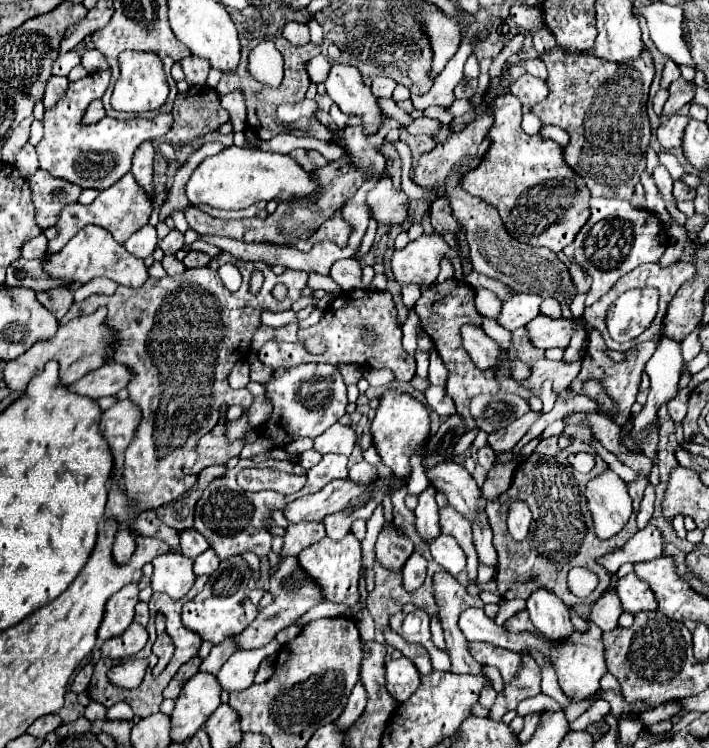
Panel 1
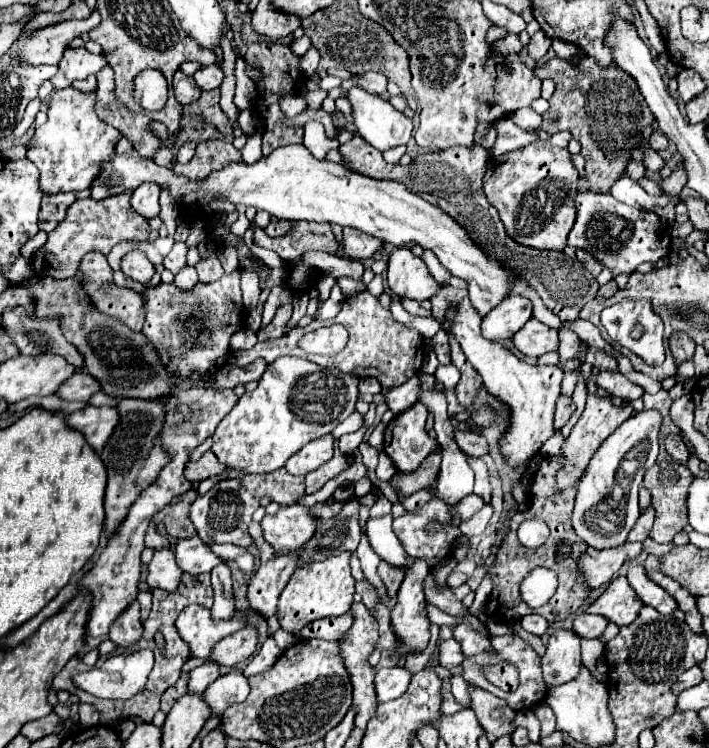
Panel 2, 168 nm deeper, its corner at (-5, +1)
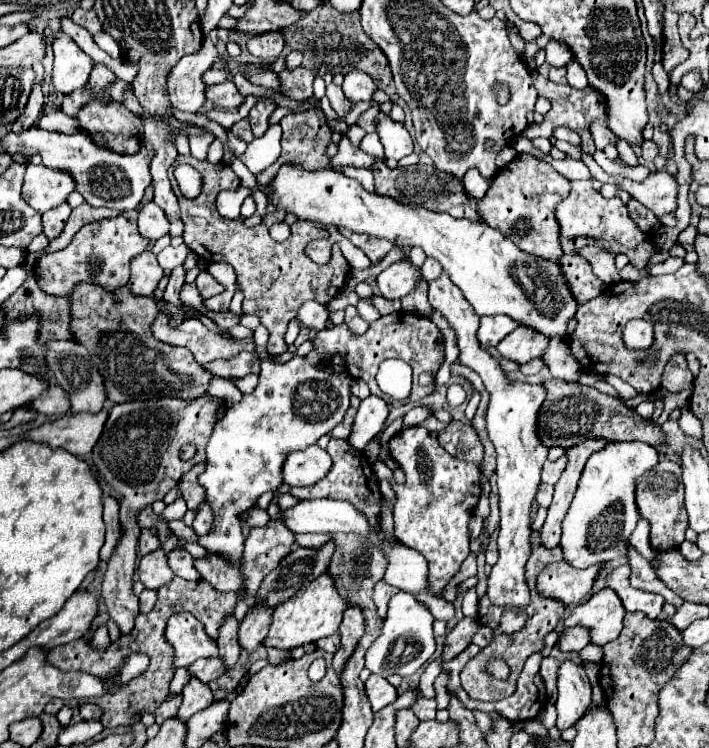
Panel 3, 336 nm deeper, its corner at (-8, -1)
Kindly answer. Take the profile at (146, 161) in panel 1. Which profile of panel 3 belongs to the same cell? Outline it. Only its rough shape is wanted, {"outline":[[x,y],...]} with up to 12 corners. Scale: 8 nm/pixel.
{"outline":[[154,202],[138,216],[138,230],[150,242],[168,234],[168,220]]}

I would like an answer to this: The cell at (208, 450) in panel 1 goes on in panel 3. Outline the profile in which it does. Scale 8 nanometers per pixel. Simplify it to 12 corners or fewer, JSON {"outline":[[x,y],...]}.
{"outline":[[196,464],[178,482],[178,490],[188,504],[196,510],[204,500],[198,486],[198,476],[204,472],[204,464]]}

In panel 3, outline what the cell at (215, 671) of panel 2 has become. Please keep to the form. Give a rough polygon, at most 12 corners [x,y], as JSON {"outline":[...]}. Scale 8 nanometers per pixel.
{"outline":[[194,682],[184,686],[176,718],[186,722],[192,714],[214,702],[210,688]]}

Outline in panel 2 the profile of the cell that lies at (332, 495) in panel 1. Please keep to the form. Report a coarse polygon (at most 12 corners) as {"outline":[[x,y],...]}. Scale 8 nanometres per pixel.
{"outline":[[307,506],[281,508],[261,522],[275,552],[301,548],[317,530]]}

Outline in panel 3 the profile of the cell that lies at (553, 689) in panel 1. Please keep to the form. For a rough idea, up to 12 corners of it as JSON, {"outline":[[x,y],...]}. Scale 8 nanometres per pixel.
{"outline":[[570,660],[558,670],[562,732],[580,720],[592,700],[588,676]]}

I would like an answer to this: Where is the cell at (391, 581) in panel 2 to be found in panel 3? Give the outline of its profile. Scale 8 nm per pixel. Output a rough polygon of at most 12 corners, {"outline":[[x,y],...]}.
{"outline":[[386,582],[374,586],[374,604],[378,618],[386,618],[388,600],[400,590]]}

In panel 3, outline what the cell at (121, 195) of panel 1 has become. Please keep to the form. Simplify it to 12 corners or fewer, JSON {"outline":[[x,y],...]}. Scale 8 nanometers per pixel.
{"outline":[[138,212],[84,226],[64,250],[36,262],[52,296],[80,282],[126,286],[148,248]]}

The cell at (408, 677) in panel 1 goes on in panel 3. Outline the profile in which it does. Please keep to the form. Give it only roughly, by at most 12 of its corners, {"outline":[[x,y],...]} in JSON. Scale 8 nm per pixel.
{"outline":[[370,674],[366,696],[372,712],[398,698],[396,688],[386,678]]}

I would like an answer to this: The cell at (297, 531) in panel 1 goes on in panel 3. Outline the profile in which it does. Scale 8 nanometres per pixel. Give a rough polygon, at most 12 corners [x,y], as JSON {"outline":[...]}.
{"outline":[[250,610],[238,628],[238,644],[254,652],[268,634],[272,610]]}

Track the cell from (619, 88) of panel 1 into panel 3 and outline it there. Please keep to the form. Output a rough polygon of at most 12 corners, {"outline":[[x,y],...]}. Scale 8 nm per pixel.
{"outline":[[532,72],[552,108],[524,136],[550,138],[556,126],[580,134],[582,150],[596,146],[588,126],[606,120],[594,88],[576,90]]}

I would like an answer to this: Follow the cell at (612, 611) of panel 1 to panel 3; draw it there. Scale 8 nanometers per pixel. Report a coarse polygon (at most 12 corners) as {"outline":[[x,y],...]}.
{"outline":[[568,628],[558,638],[560,652],[580,652],[588,630]]}

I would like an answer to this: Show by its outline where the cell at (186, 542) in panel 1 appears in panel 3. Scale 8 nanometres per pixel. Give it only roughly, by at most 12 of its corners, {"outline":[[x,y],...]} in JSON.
{"outline":[[176,548],[168,554],[168,566],[184,580],[198,580],[194,558]]}

